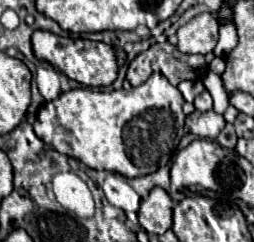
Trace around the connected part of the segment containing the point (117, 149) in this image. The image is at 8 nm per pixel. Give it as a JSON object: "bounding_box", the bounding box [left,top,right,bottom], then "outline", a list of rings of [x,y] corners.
{"bounding_box":[34,72,186,178],"outline":[[[154,72],[144,84],[125,90],[112,91],[93,90],[92,88],[76,88],[60,94],[56,100],[46,102],[36,116],[34,132],[54,150],[66,156],[74,156],[92,170],[108,170],[118,172],[128,178],[152,174],[160,166],[160,158],[166,152],[172,156],[178,150],[178,144],[185,135],[186,115],[182,110],[185,103],[176,86],[172,86],[160,72]]]}

